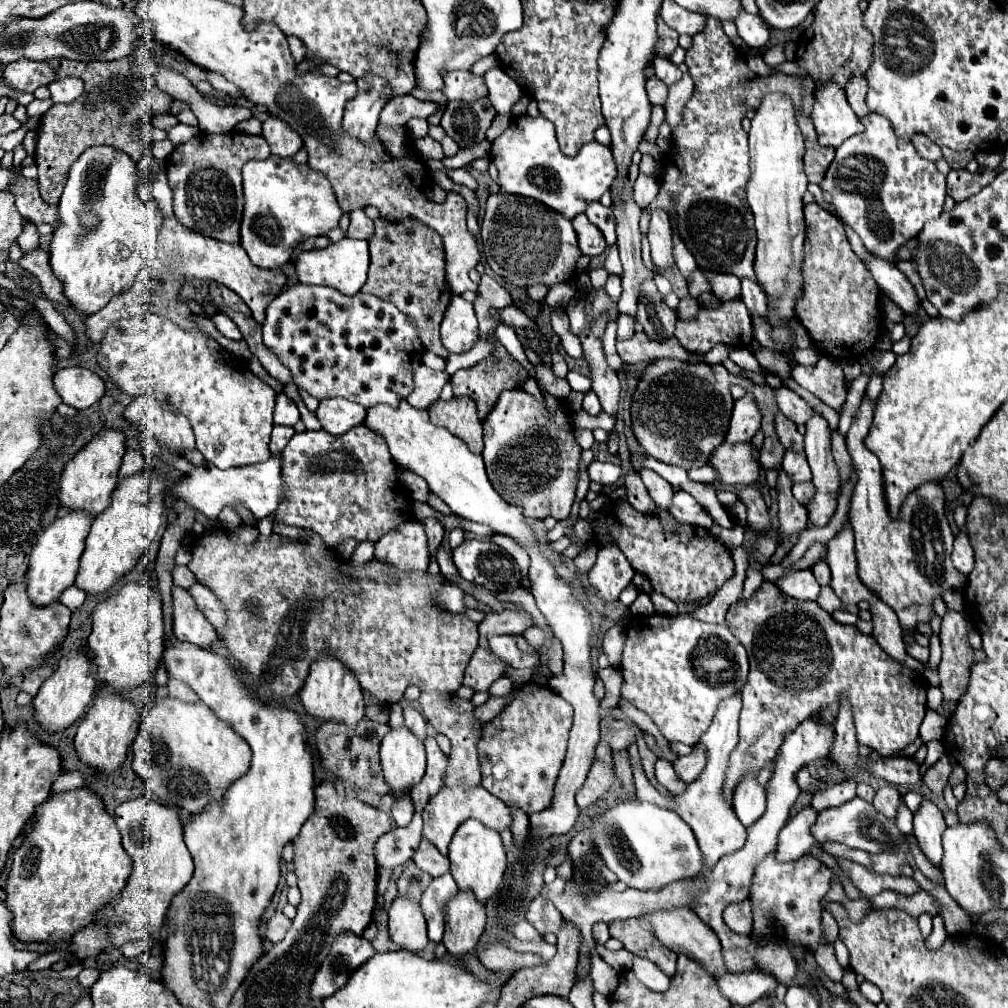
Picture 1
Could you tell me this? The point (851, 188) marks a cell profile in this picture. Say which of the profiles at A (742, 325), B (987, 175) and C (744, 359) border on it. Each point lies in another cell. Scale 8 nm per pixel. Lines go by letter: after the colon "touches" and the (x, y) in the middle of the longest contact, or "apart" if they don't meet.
A: apart
B: touches (945, 186)
C: apart

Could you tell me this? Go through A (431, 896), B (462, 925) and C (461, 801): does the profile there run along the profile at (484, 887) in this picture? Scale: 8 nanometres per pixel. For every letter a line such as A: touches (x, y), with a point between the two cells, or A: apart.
A: touches (454, 880)
B: touches (473, 895)
C: touches (467, 820)

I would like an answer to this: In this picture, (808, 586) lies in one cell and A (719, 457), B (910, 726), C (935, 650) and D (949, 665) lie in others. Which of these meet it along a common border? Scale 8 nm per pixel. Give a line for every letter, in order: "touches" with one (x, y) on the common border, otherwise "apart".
A: apart
B: touches (789, 596)
C: apart
D: apart

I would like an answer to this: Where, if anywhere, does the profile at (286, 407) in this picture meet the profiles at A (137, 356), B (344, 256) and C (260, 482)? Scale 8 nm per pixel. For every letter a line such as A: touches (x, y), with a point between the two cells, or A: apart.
A: touches (273, 409)
B: apart
C: apart

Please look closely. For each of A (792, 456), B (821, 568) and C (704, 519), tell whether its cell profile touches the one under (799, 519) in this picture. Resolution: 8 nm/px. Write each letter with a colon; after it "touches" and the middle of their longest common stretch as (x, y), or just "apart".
A: touches (787, 473)
B: apart
C: apart

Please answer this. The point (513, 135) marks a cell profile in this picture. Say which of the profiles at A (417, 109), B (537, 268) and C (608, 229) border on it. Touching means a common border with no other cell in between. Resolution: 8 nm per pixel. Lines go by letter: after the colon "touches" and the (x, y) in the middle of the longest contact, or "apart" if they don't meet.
A: apart
B: touches (539, 201)
C: touches (589, 204)

